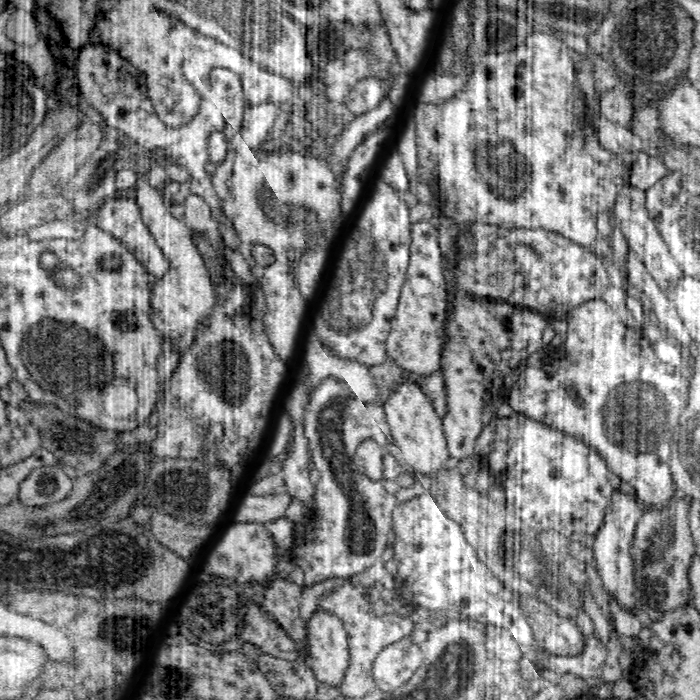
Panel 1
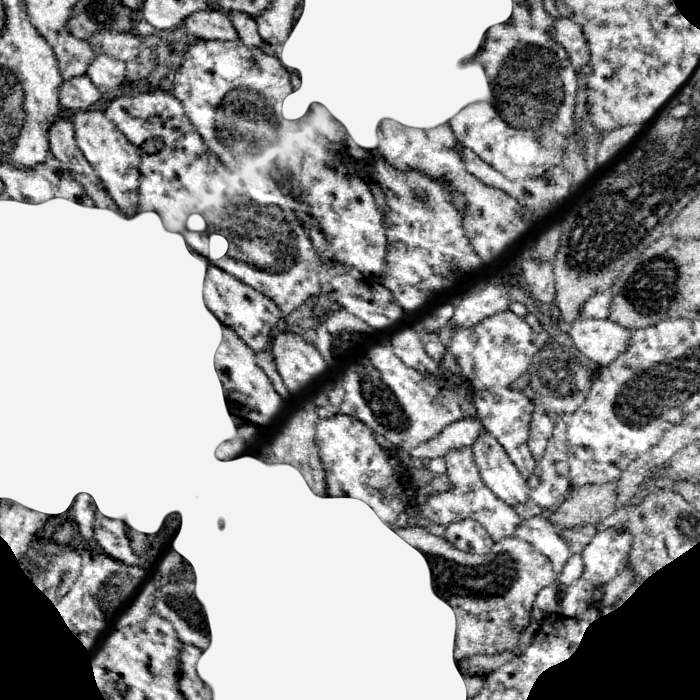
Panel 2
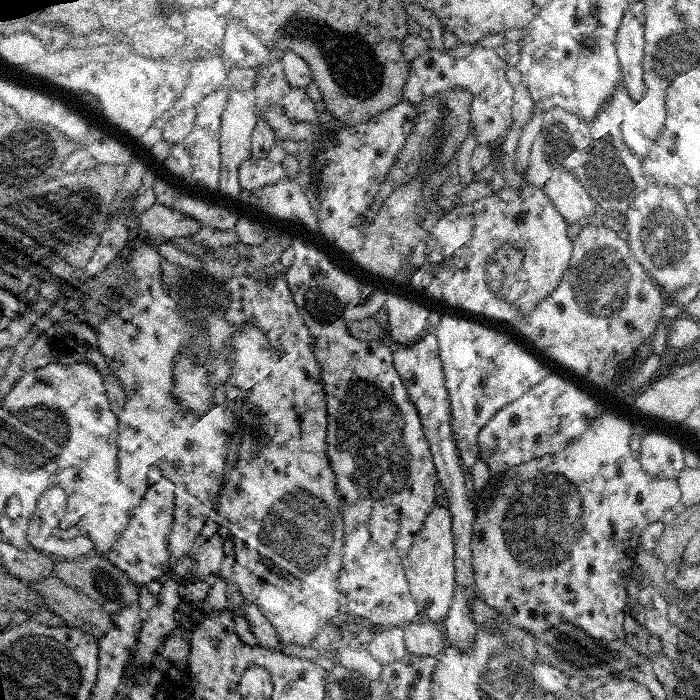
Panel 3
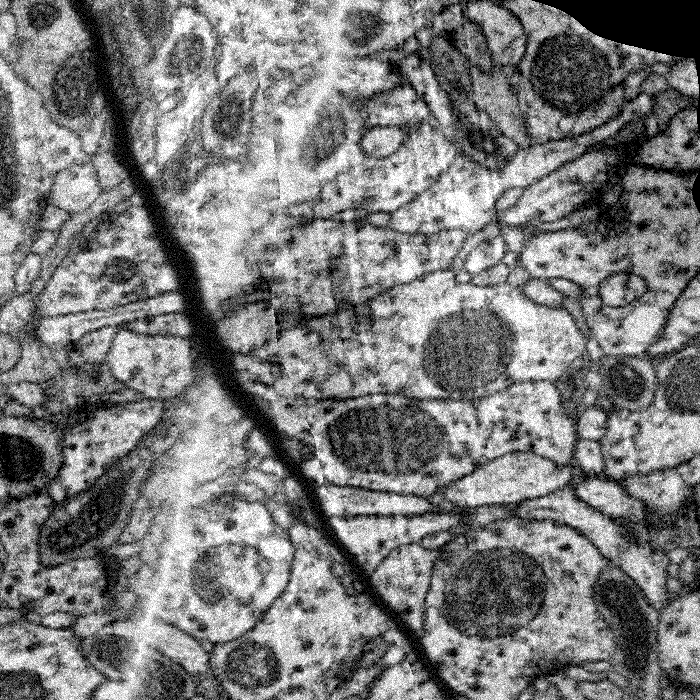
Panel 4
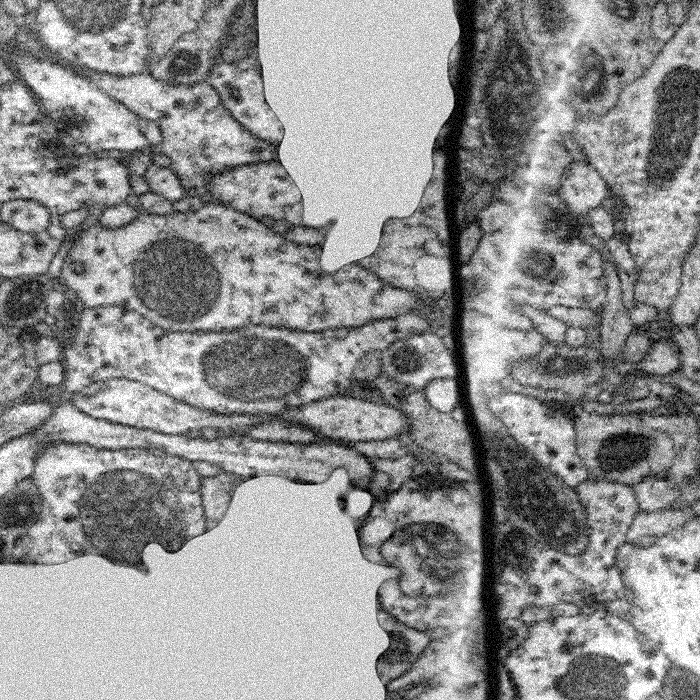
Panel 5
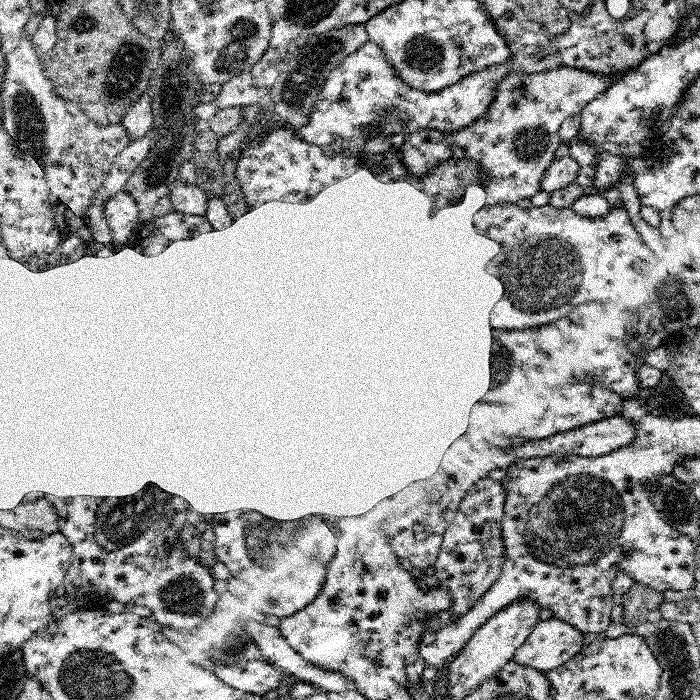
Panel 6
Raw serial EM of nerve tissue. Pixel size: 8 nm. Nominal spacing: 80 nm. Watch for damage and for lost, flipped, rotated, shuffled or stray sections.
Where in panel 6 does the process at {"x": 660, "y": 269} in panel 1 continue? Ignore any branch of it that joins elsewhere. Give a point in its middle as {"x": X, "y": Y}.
{"x": 551, "y": 643}

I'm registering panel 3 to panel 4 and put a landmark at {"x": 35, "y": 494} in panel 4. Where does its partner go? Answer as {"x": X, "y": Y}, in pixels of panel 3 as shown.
{"x": 396, "y": 94}

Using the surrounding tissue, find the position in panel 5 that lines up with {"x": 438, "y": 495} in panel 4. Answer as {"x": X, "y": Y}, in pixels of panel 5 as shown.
{"x": 199, "y": 421}

